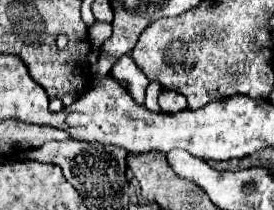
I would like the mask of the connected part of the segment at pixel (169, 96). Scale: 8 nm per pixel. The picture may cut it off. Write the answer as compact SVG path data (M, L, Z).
M161 90L161 98L159 98L159 104L163 108L163 112L181 112L185 110L187 106L187 100L183 94L177 94L175 90Z

